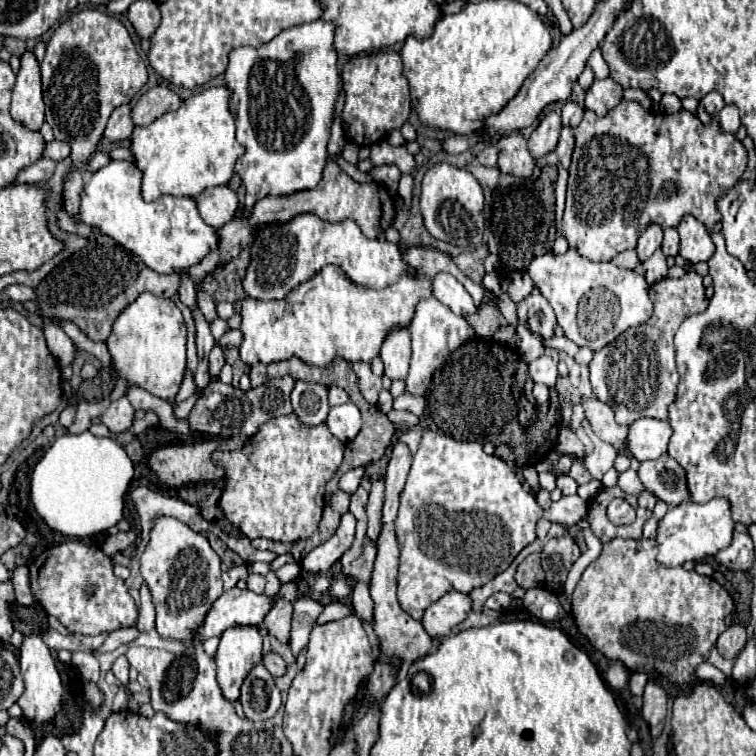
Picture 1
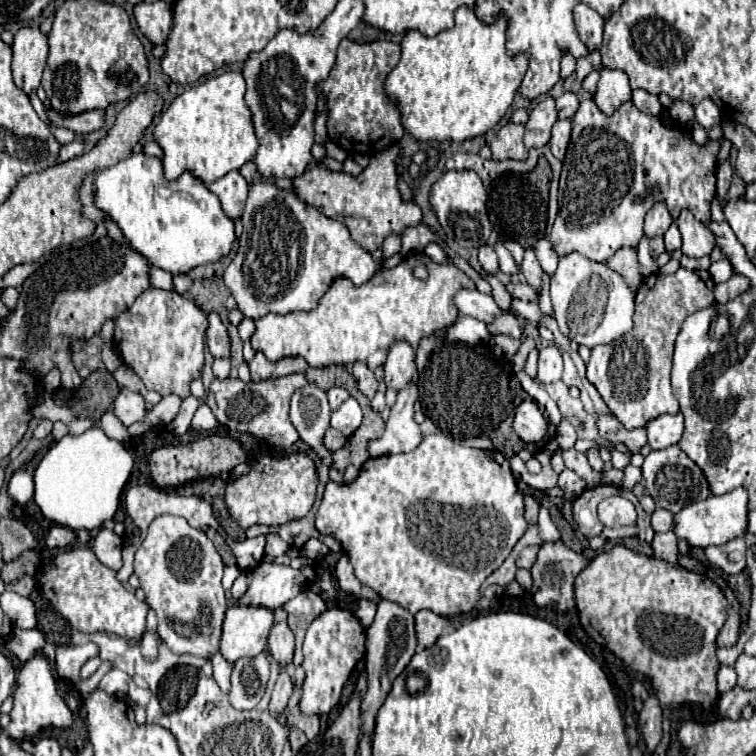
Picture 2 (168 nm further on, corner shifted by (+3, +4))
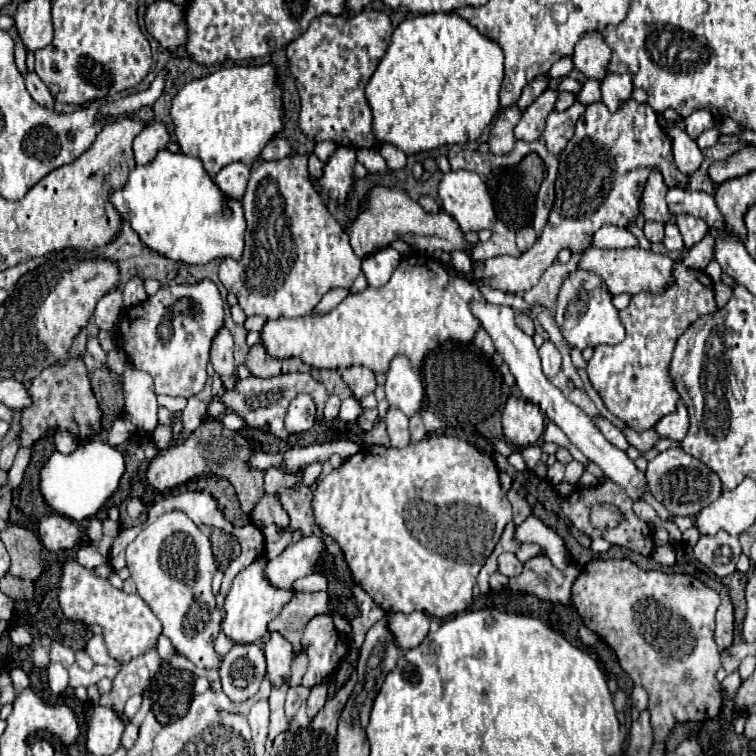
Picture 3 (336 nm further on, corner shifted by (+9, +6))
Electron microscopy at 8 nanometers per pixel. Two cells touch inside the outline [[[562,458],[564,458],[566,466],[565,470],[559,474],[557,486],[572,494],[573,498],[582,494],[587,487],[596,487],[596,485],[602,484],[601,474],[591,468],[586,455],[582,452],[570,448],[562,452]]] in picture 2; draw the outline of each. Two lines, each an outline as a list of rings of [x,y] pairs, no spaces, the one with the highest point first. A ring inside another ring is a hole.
[[[570,448],[562,452],[562,458],[564,458],[563,460],[566,464],[565,468],[569,468],[576,472],[577,476],[583,478],[587,487],[596,487],[596,485],[602,484],[603,480],[600,480],[601,474],[591,468],[586,455],[582,452],[575,448]]]
[[[565,468],[565,470],[559,474],[557,486],[560,486],[561,490],[572,494],[573,498],[582,494],[582,491],[587,488],[586,481],[583,481],[583,478],[577,476],[576,472],[569,468]]]

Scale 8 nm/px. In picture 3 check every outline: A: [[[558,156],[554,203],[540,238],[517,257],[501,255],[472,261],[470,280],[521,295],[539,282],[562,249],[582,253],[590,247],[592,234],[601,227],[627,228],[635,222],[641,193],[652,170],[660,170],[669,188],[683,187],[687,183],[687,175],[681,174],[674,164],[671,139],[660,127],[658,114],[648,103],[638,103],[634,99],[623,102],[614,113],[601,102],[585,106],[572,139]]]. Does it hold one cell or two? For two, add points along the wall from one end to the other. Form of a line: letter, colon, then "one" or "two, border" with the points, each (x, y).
A: one

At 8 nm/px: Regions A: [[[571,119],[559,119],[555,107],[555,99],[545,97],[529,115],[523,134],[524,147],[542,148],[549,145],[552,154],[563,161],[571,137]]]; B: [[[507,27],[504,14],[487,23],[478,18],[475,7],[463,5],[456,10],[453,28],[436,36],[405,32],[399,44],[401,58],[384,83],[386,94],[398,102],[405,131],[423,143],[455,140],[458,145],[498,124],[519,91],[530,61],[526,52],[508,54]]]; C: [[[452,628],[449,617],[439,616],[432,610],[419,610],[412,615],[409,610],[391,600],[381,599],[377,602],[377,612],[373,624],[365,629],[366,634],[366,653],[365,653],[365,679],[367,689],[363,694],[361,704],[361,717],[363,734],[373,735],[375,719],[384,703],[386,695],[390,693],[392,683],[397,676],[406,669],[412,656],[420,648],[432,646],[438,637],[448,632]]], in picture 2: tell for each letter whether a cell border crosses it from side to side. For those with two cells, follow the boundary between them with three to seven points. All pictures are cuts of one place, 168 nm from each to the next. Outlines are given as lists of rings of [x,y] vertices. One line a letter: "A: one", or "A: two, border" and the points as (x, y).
A: two, border (559, 119), (550, 130), (549, 144)
B: one
C: two, border (415, 615), (414, 628), (418, 649)

